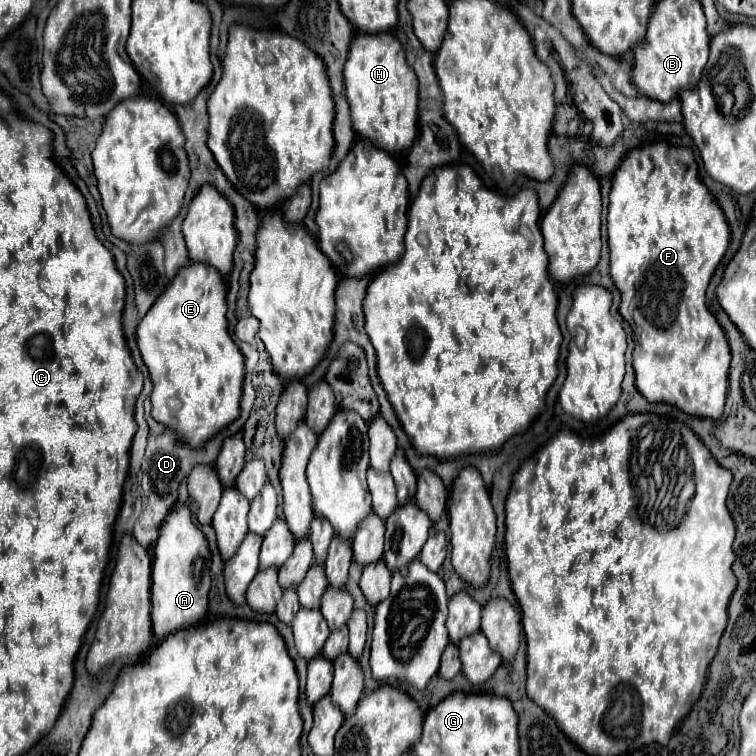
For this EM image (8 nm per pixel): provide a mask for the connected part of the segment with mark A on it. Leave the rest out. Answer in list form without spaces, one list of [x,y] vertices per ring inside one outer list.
[[[176,506],[162,524],[162,532],[154,544],[152,562],[152,624],[154,636],[162,642],[176,630],[198,624],[208,612],[210,590],[210,550],[204,534],[196,528],[192,512]]]

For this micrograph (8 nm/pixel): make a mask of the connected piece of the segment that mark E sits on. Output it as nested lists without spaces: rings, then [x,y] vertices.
[[[192,262],[170,282],[166,292],[154,302],[154,308],[138,324],[138,348],[152,378],[152,416],[156,422],[172,428],[182,442],[202,448],[214,434],[224,430],[240,416],[240,398],[244,384],[244,356],[228,334],[226,322],[226,284],[224,278],[202,262]]]

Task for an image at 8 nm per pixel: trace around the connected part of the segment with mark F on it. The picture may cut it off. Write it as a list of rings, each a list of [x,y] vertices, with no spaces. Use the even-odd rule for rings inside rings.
[[[640,146],[626,154],[612,178],[608,208],[610,276],[622,294],[620,314],[634,328],[636,386],[648,402],[668,402],[690,416],[720,418],[728,394],[730,348],[706,306],[708,282],[730,244],[730,226],[710,190],[698,178],[690,148]]]

